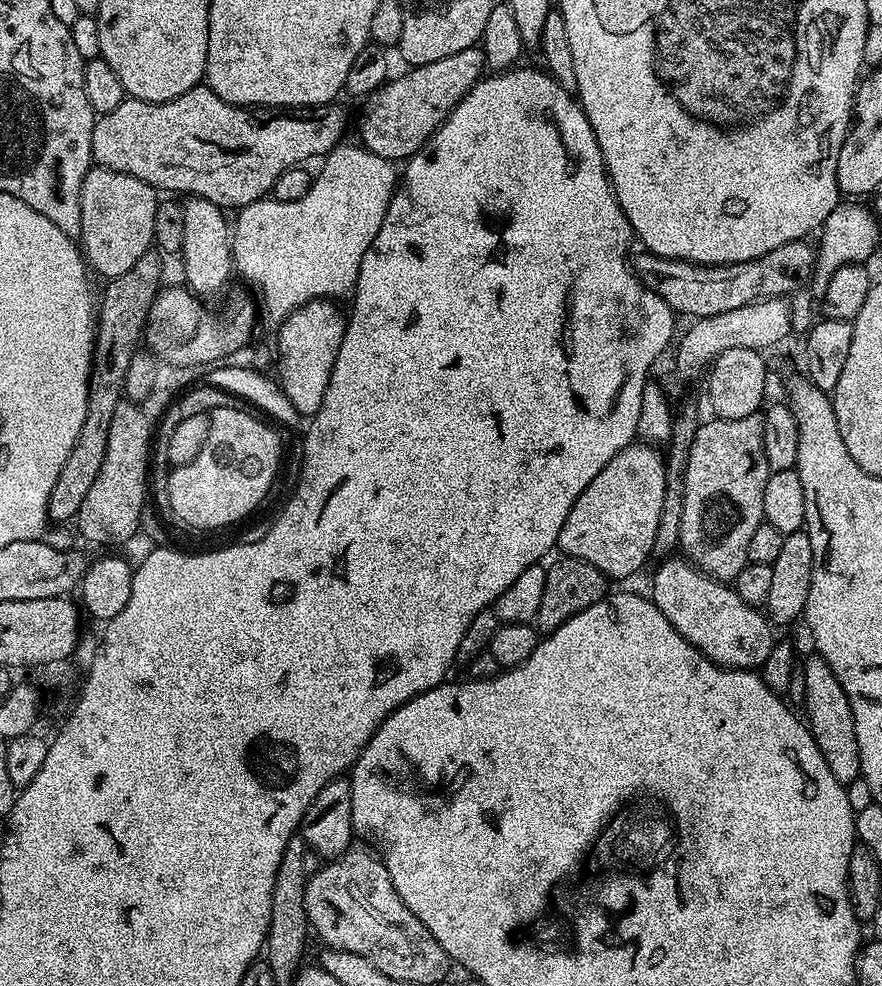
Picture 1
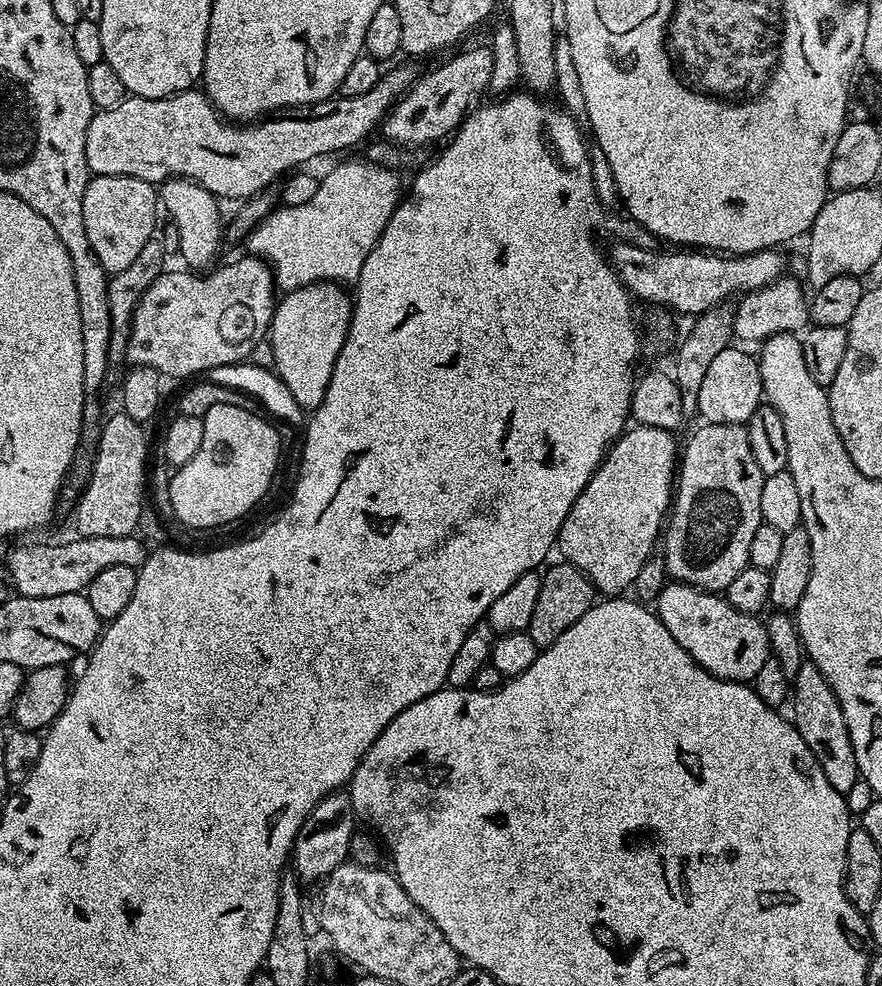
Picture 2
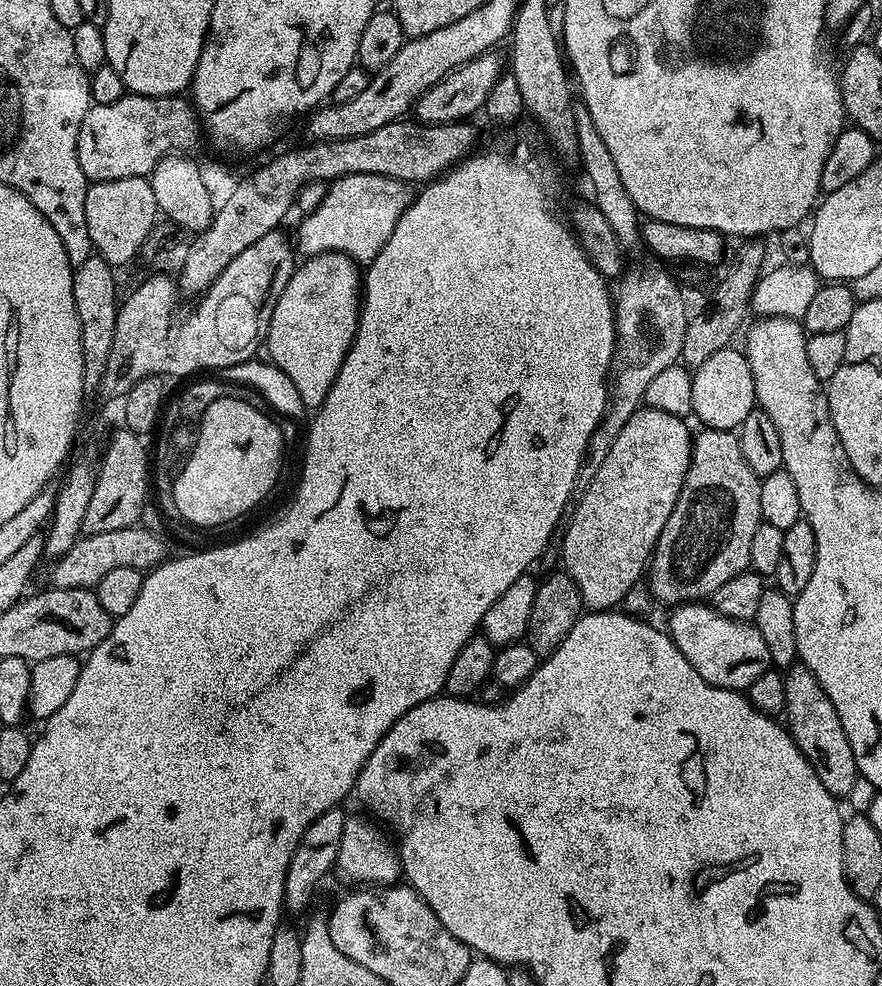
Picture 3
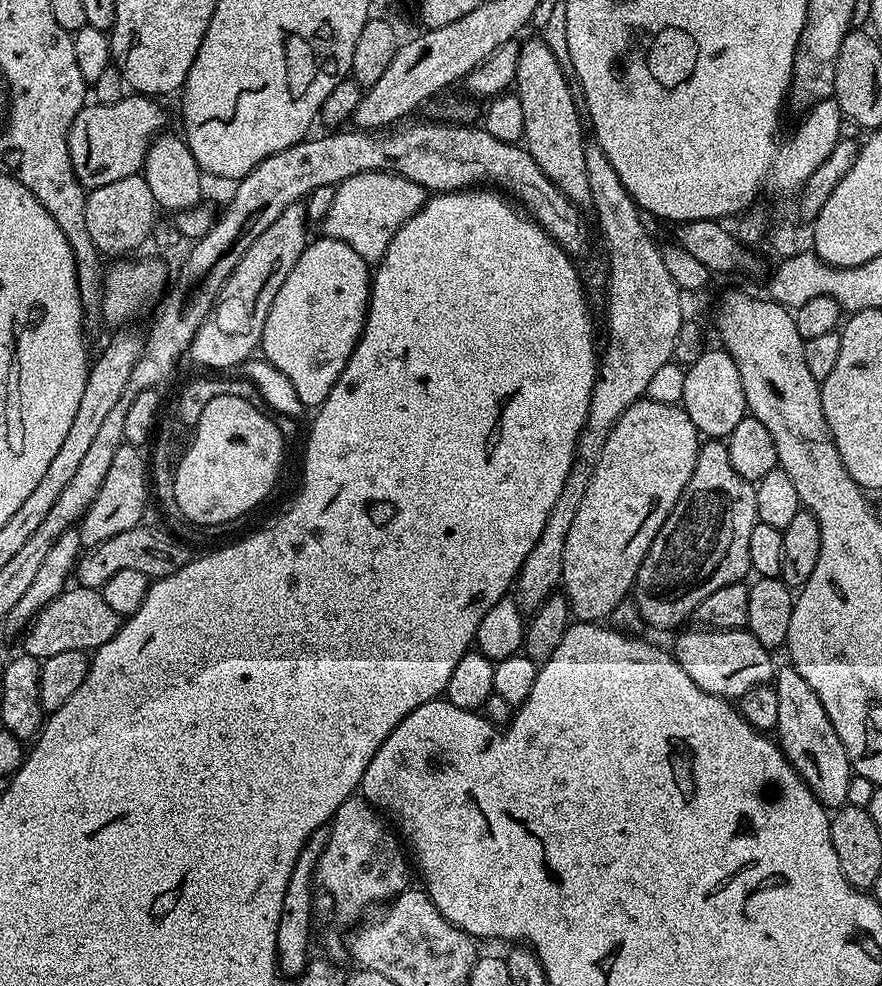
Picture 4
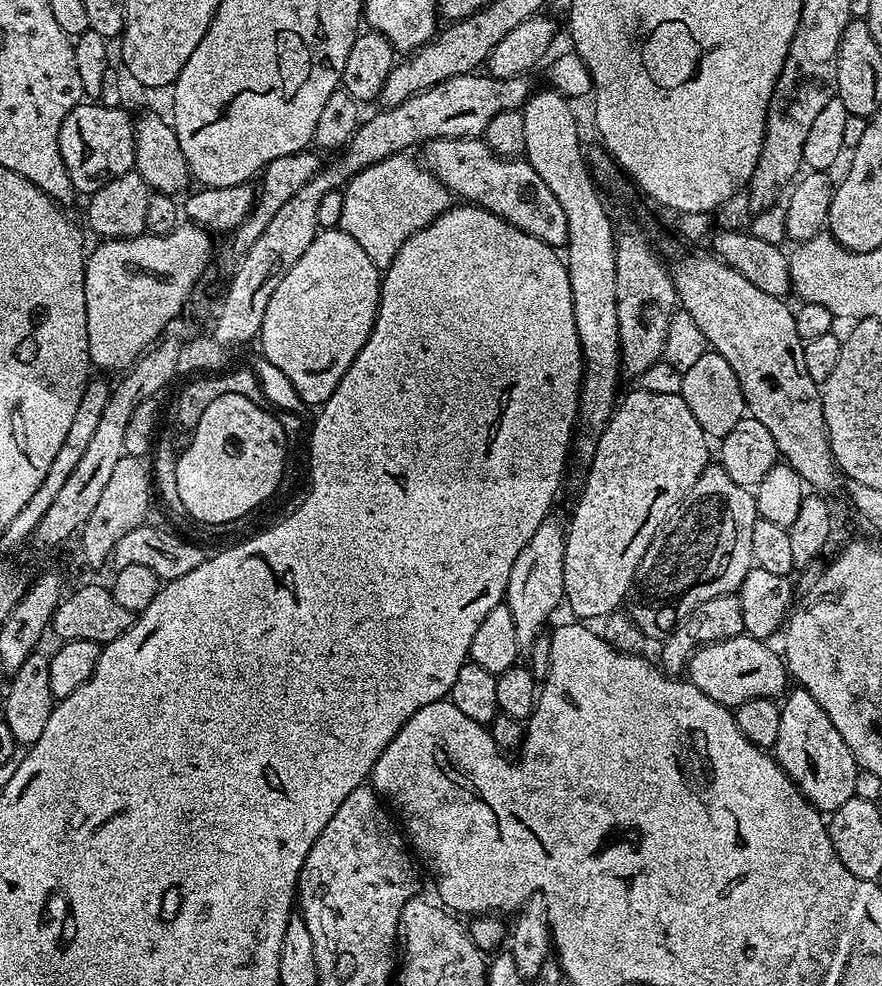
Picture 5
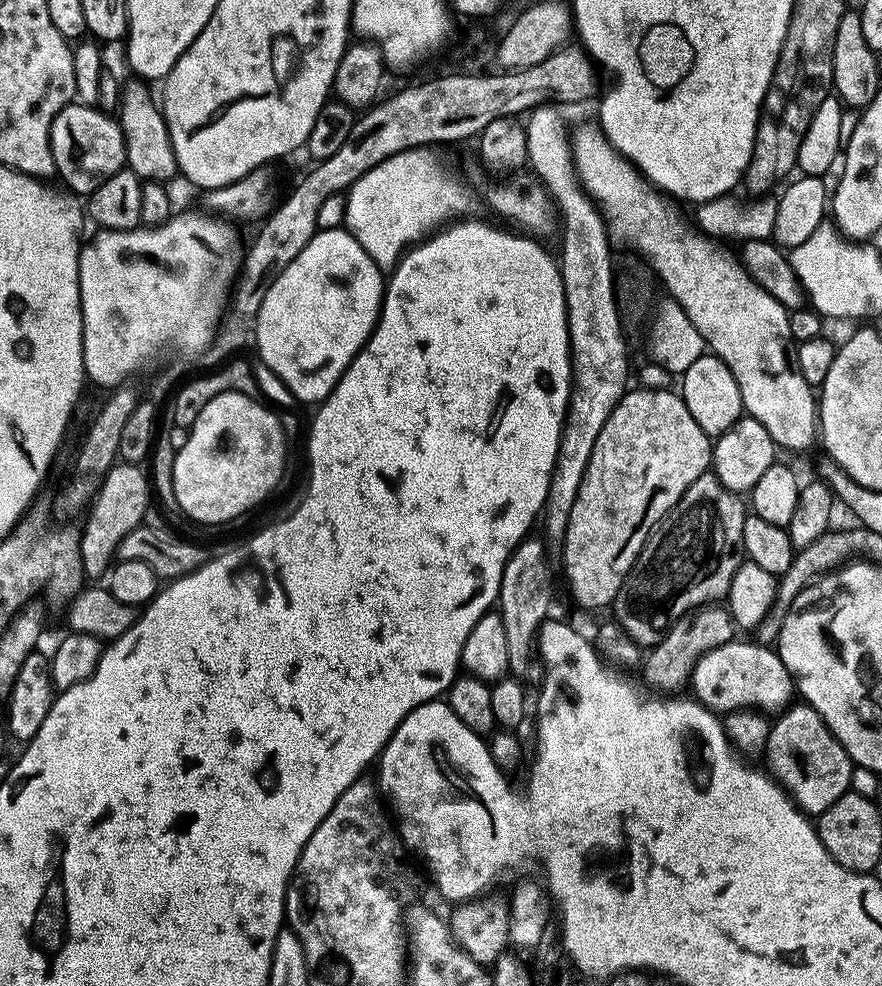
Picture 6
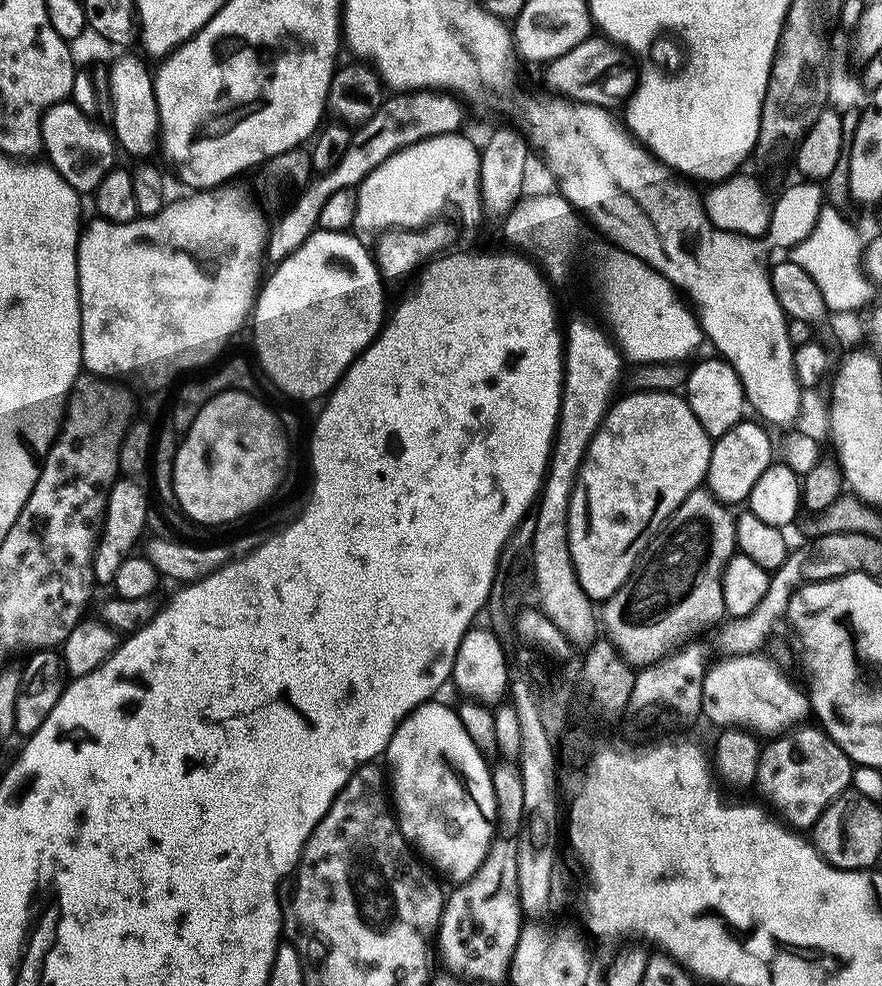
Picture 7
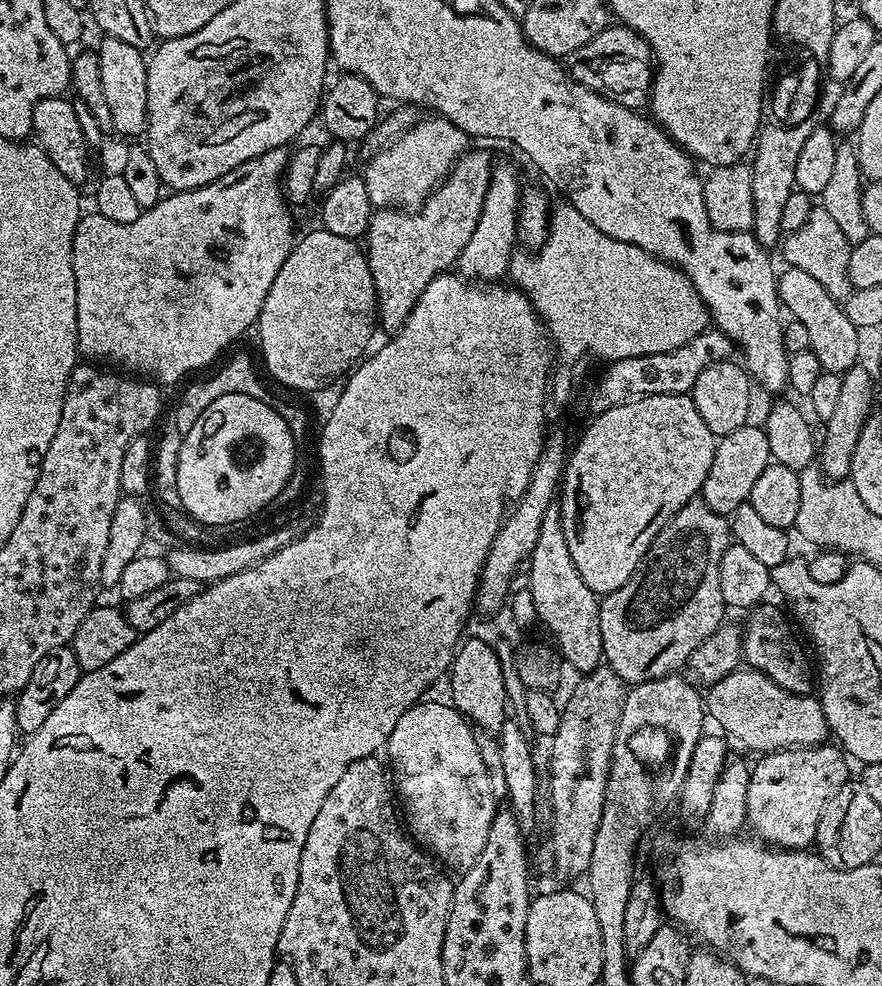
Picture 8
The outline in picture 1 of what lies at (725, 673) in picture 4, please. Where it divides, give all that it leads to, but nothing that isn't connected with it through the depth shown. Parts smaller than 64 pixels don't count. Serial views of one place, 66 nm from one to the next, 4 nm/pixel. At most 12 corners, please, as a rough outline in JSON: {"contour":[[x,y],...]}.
{"contour":[[687,559],[652,576],[653,604],[722,668],[760,670],[773,625]]}

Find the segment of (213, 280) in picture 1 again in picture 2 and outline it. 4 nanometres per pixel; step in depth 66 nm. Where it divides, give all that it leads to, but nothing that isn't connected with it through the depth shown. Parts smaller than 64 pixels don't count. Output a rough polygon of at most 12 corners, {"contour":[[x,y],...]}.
{"contour":[[183,178],[159,185],[179,259],[207,269],[220,252],[221,201]]}

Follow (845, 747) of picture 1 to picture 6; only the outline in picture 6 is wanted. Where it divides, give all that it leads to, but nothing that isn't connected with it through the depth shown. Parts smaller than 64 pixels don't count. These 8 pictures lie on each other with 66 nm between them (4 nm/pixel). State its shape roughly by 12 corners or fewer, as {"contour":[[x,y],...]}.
{"contour":[[811,704],[769,727],[767,775],[809,817],[852,786]]}

